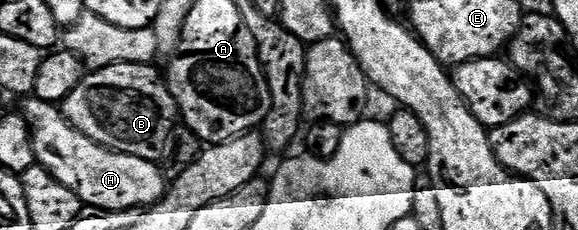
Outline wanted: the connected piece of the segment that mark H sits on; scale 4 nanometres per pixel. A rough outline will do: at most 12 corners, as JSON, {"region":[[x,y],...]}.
{"region":[[22,103],[38,167],[95,210],[155,204],[156,161],[99,144],[54,104]]}

